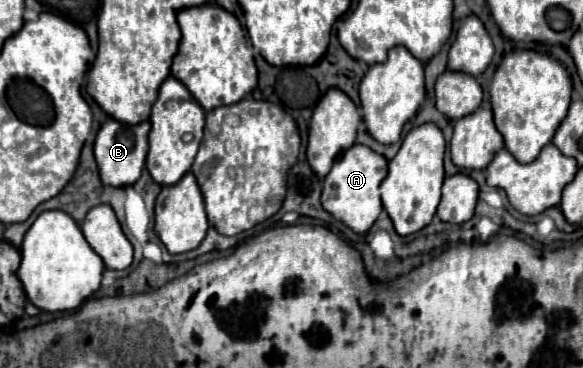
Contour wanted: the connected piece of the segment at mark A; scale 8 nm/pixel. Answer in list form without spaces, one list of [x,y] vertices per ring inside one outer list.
[[[354,144],[346,154],[342,154],[328,176],[324,178],[324,190],[322,190],[322,208],[330,212],[336,220],[346,224],[356,234],[366,234],[372,224],[376,222],[378,214],[382,212],[382,200],[380,200],[380,184],[388,174],[388,160],[368,146]]]

